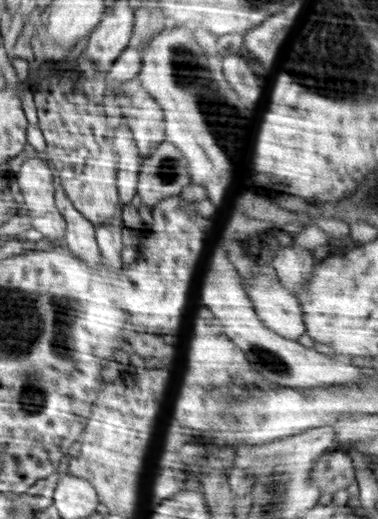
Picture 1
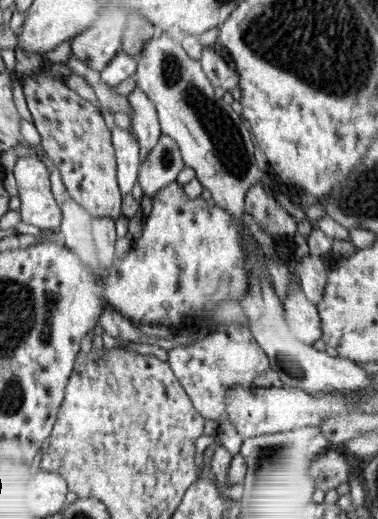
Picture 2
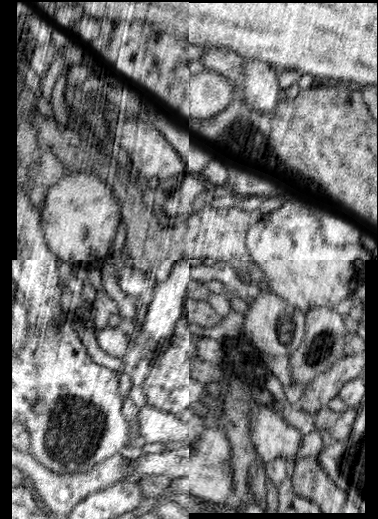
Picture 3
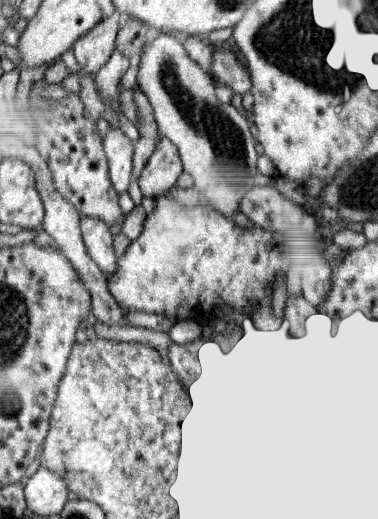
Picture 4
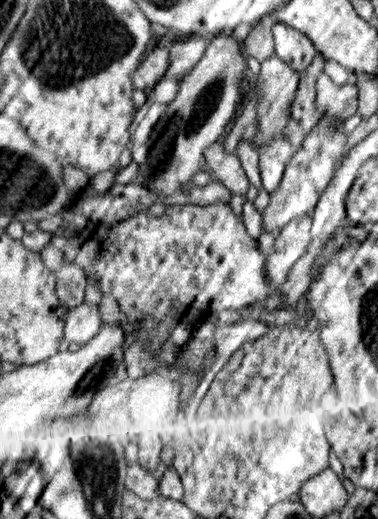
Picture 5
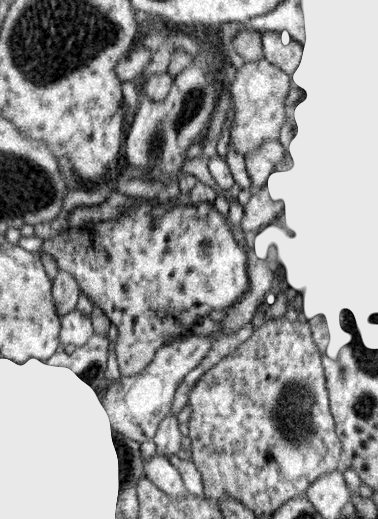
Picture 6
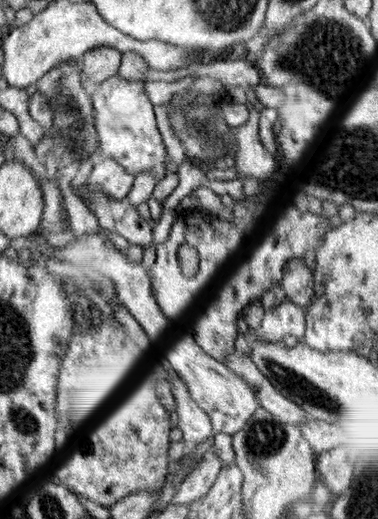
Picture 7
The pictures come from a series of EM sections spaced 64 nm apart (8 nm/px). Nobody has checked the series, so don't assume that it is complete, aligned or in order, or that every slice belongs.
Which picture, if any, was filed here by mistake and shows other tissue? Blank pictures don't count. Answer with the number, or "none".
3

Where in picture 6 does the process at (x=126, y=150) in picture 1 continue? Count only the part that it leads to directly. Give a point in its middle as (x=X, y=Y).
(x=259, y=164)

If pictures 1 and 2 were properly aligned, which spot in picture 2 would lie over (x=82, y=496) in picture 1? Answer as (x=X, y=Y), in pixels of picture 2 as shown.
(x=53, y=490)

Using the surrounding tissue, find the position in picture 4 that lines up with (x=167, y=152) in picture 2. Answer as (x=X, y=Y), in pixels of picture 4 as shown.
(x=168, y=155)

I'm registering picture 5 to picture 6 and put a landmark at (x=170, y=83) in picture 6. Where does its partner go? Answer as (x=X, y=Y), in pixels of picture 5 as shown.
(x=182, y=89)

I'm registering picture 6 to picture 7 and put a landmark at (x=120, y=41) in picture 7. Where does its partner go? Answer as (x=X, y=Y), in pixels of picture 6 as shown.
(x=265, y=27)

